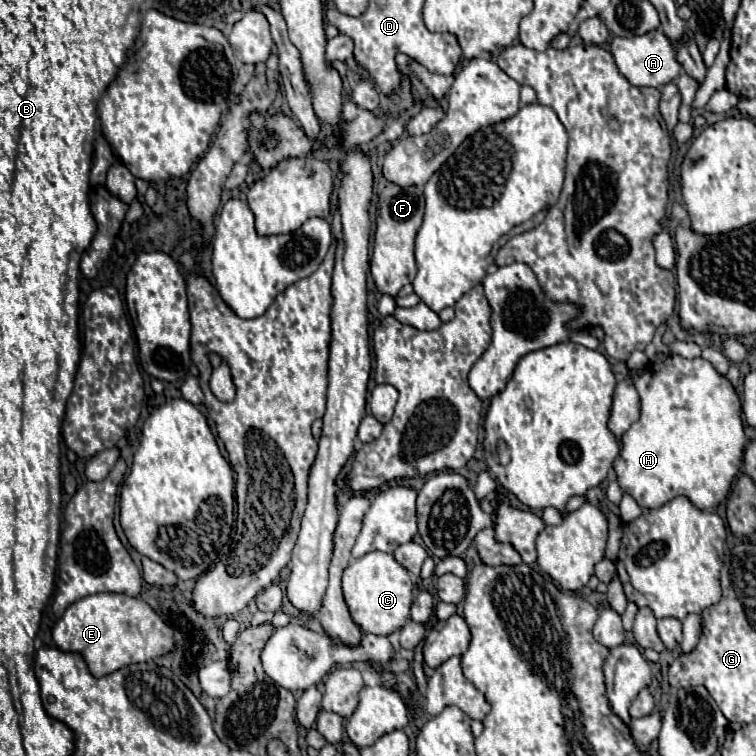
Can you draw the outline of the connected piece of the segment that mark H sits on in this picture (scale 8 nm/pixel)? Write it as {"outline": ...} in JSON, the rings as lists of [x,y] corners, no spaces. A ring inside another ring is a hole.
{"outline":[[[671,354],[665,362],[649,364],[635,376],[635,386],[641,396],[641,416],[623,434],[623,450],[615,460],[621,490],[631,494],[641,508],[661,508],[675,496],[691,498],[699,510],[715,508],[729,494],[747,442],[741,420],[741,400],[733,386],[707,360],[687,360],[677,354]]]}

